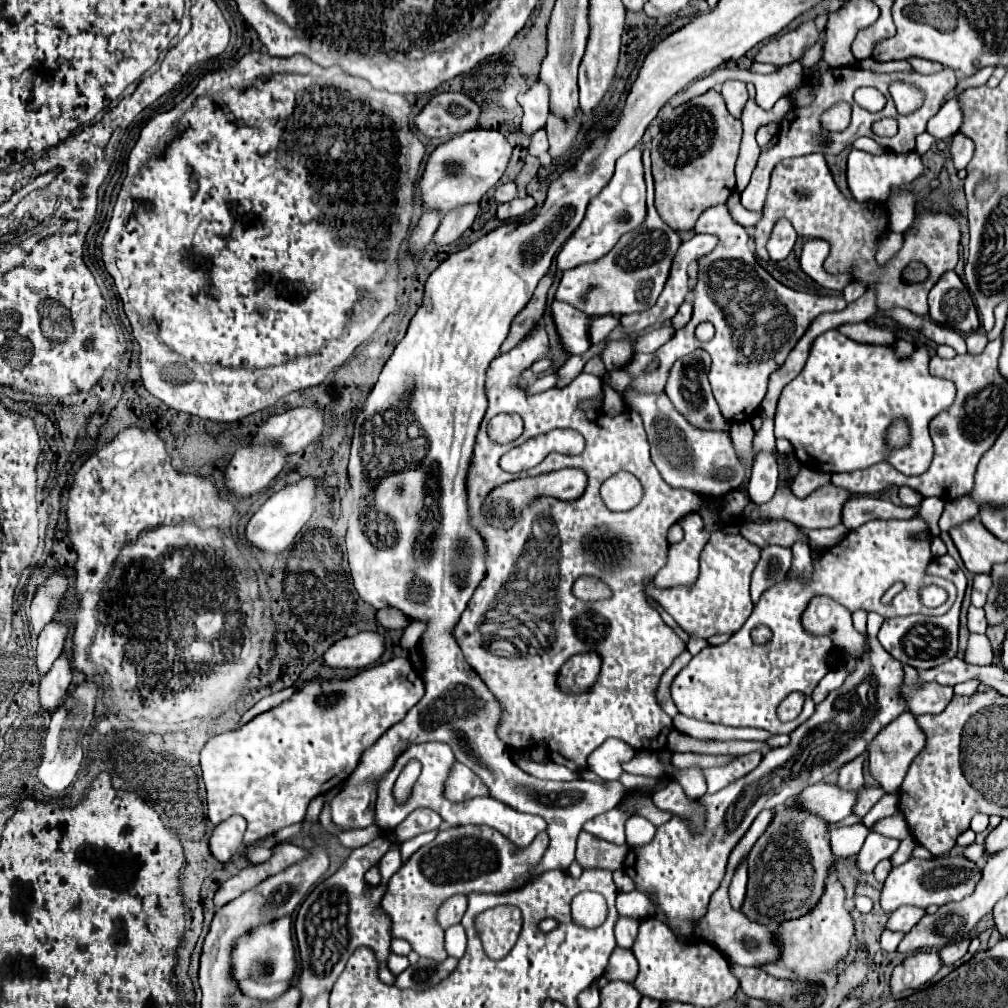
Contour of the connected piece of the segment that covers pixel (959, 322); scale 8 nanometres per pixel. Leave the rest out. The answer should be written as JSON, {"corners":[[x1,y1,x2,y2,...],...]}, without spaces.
{"corners":[[953,270,945,272,929,292,929,316,933,322,957,332,975,332,979,328,975,304]]}

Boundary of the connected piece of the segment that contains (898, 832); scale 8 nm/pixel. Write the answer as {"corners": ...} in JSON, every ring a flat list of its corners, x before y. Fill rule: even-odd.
{"corners":[[895,812,889,818,883,818,879,822,875,822,875,826,871,828,873,832,879,832,883,836,889,838,897,838,897,840,905,840,909,836,909,828,907,828,907,820,903,818,903,814]]}

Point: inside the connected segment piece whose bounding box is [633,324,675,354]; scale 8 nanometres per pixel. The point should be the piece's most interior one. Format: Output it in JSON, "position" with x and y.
{"position":[648,343]}

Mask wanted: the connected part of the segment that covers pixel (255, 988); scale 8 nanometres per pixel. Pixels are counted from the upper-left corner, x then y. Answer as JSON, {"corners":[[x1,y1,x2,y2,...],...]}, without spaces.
{"corners":[[291,916,277,918,269,924,261,924,251,928,251,932,243,934,235,940,231,950,231,982,237,984,243,996,269,1002,279,996,283,996,297,974,297,962,295,962,295,948,291,938]]}

